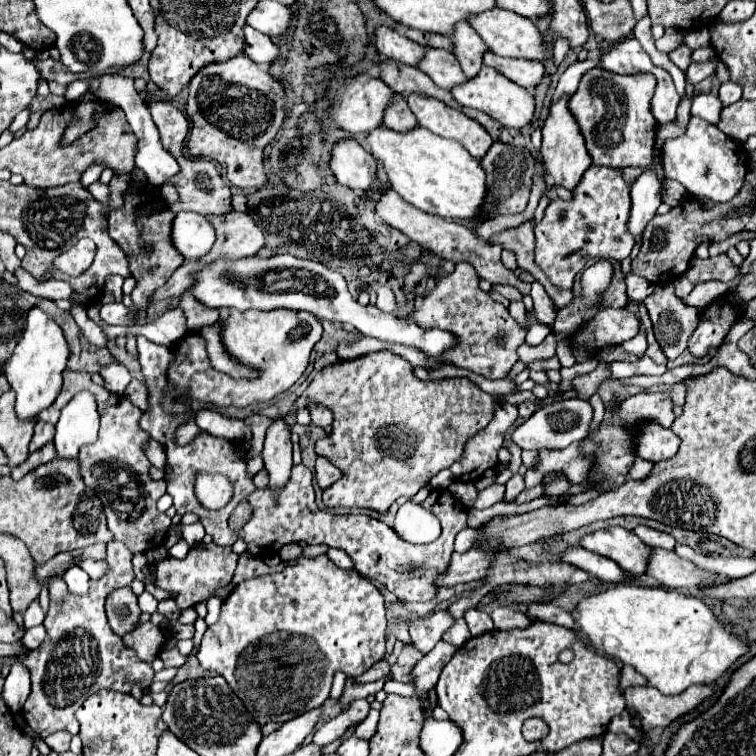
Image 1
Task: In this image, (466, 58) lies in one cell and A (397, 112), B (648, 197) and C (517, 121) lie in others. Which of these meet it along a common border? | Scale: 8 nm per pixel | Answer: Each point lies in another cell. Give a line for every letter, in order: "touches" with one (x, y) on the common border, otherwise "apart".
A: apart
B: apart
C: touches (478, 73)

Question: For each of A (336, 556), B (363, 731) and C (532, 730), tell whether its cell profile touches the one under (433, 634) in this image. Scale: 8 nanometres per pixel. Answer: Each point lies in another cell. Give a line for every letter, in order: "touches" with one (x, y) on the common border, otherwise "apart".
A: apart
B: apart
C: apart

